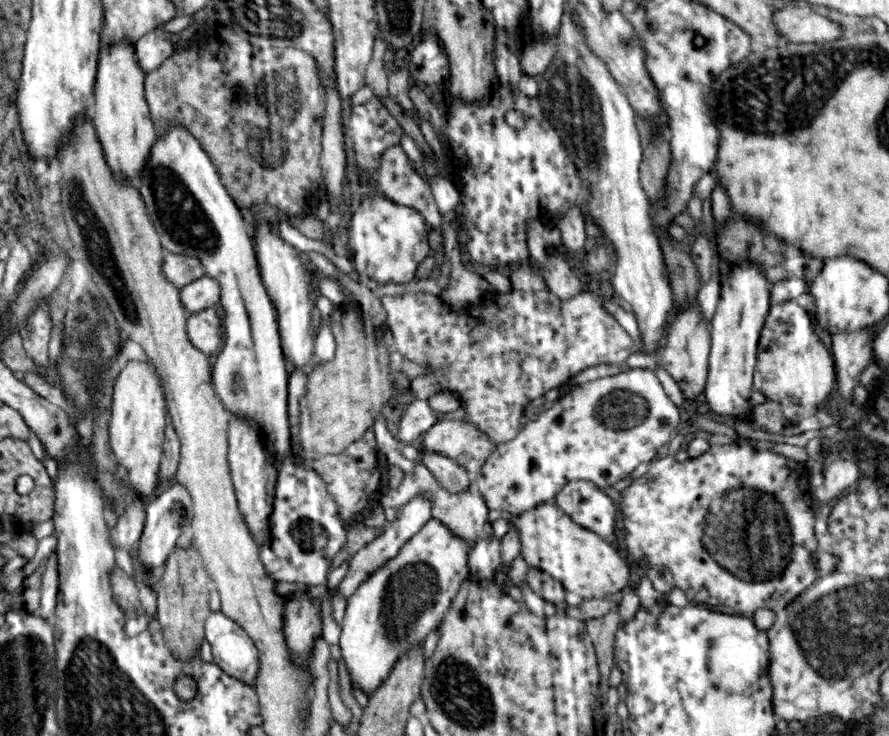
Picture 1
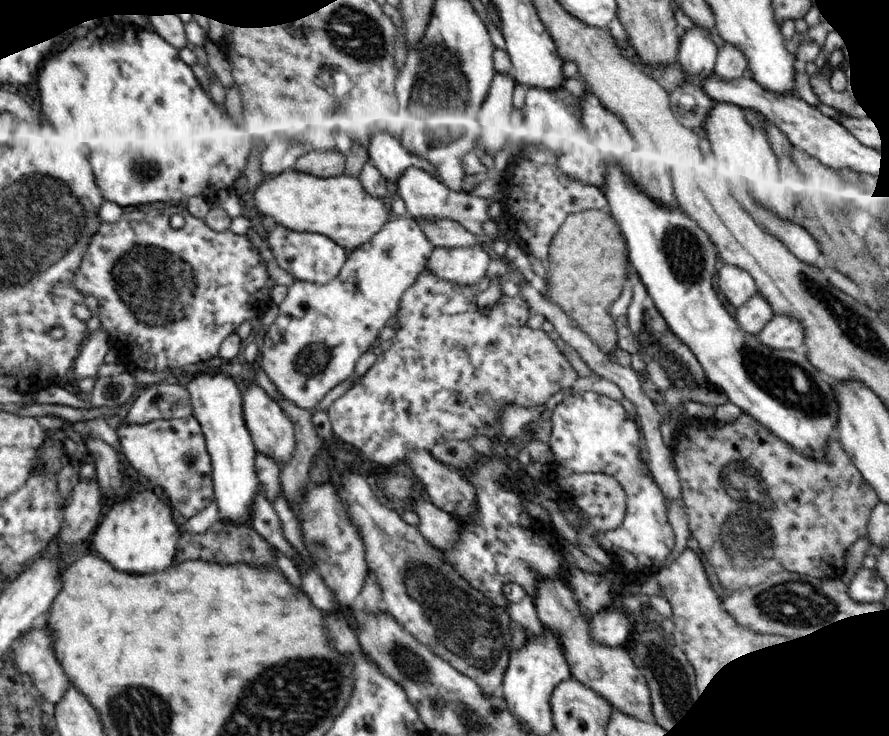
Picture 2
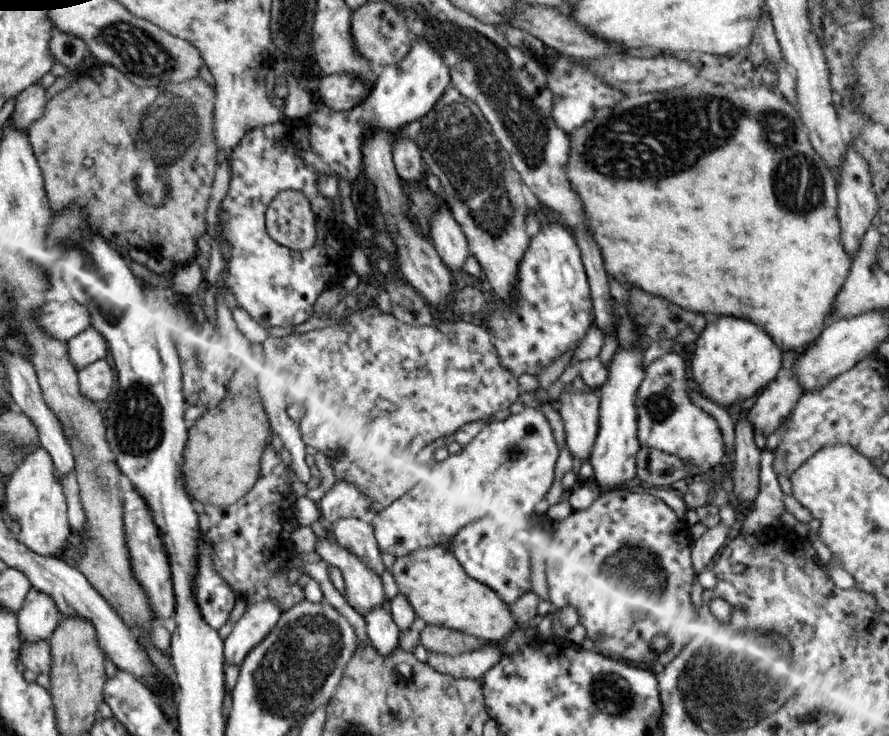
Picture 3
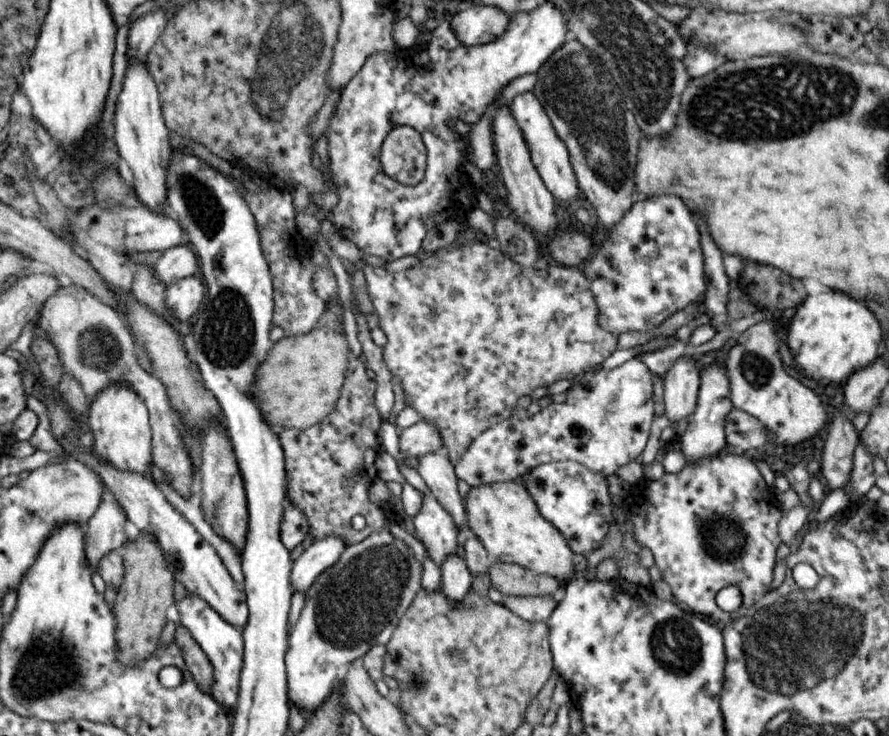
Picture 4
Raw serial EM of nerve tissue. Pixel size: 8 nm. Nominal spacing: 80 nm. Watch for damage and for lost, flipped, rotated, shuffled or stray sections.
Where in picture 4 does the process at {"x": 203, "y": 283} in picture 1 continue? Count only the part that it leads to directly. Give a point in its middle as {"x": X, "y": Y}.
{"x": 177, "y": 263}

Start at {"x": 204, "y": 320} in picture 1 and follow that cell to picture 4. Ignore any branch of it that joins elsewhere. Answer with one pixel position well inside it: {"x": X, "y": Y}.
{"x": 183, "y": 299}

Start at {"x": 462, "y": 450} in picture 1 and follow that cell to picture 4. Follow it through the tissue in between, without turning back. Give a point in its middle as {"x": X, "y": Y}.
{"x": 416, "y": 441}

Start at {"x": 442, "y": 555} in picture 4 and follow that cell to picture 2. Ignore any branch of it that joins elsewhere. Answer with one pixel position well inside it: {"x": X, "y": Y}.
{"x": 424, "y": 196}

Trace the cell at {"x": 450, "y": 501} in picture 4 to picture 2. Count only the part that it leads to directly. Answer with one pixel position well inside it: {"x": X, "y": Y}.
{"x": 447, "y": 233}

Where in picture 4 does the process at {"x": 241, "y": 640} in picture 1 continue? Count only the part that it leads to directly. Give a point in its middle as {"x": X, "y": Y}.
{"x": 224, "y": 645}

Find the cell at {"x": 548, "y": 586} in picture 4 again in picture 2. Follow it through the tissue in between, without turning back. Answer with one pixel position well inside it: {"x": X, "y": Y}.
{"x": 329, "y": 163}

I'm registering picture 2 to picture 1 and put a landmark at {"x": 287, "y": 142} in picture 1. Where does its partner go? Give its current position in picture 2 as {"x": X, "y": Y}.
{"x": 723, "y": 495}

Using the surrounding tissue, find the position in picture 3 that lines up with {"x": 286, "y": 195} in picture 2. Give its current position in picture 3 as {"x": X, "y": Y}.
{"x": 486, "y": 621}

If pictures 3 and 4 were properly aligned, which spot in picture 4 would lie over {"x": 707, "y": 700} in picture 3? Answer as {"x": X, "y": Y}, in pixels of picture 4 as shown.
{"x": 770, "y": 658}

